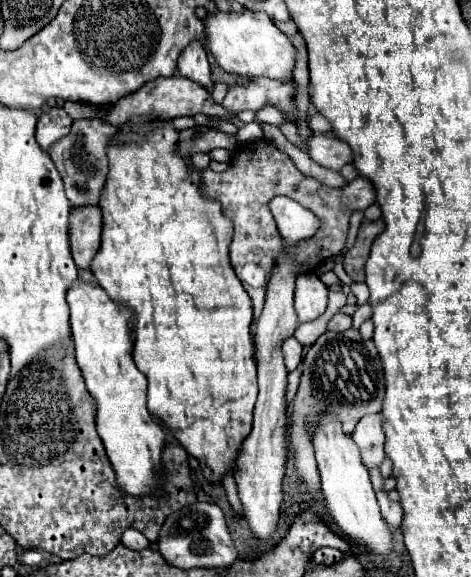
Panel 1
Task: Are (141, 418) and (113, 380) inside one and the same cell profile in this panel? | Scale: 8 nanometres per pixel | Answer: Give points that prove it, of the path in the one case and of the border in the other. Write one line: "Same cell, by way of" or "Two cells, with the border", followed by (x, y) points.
Same cell, by way of (124, 403)

